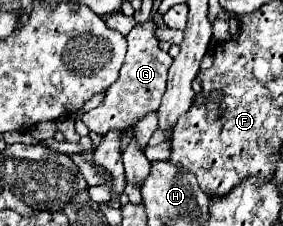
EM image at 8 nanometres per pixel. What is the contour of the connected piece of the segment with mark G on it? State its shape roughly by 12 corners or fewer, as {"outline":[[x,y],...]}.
{"outline":[[152,19],[126,35],[120,77],[82,115],[122,133],[158,111],[172,57]]}

